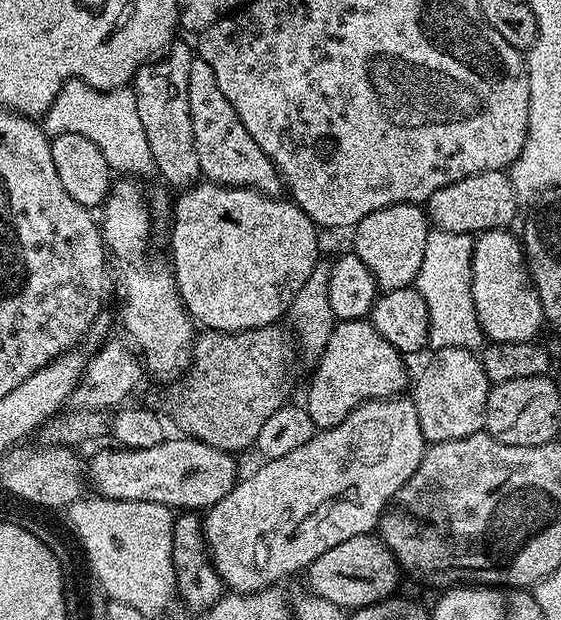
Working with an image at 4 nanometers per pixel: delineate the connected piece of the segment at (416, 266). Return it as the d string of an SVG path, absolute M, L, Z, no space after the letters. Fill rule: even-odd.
M391 204L382 210L374 210L374 214L366 214L362 222L358 222L351 233L355 254L362 258L366 264L366 270L374 278L377 289L389 292L399 288L407 288L415 285L416 275L422 266L422 254L426 254L426 238L430 231L430 221L427 211L419 204Z

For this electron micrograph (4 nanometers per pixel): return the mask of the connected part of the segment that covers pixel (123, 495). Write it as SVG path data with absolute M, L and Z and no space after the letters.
M166 438L158 446L149 448L122 448L111 446L93 454L86 460L86 480L105 500L137 500L138 502L158 502L173 510L207 510L212 508L236 485L237 457L214 446L206 446L201 440Z

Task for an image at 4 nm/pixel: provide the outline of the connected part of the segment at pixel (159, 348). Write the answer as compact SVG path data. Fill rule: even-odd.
M120 178L113 183L112 191L102 205L104 220L102 216L99 226L104 236L105 249L110 253L111 263L112 260L116 263L116 272L120 275L121 308L118 324L124 327L123 335L137 344L135 347L142 353L143 367L147 371L149 368L154 375L161 376L164 382L168 382L177 374L183 373L191 361L194 321L188 315L180 291L176 288L175 275L168 270L152 272L148 265L152 216L135 183L139 184L132 178Z

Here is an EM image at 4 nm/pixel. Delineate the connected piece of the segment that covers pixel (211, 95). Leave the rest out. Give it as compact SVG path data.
M202 59L192 61L188 93L190 118L194 122L194 146L198 150L203 179L226 188L254 188L265 196L276 196L282 188L280 171L274 162L270 162L262 146L250 138L250 130L242 126L242 118L238 118L234 106L226 102L226 94L222 94L214 70Z

